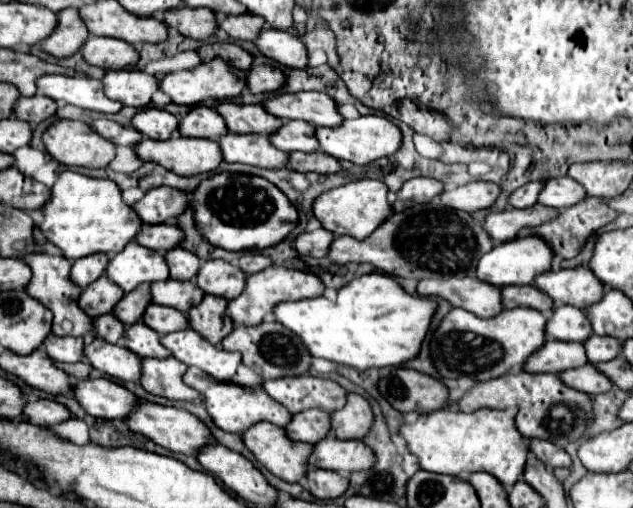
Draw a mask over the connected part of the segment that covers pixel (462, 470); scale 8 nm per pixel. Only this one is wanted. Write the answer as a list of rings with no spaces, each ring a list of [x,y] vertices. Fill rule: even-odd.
[[[447,407],[423,413],[415,423],[403,423],[399,427],[399,435],[405,439],[409,453],[417,457],[419,467],[425,471],[461,479],[467,479],[469,473],[485,471],[497,477],[503,485],[513,485],[521,477],[527,457],[527,439],[517,433],[513,421],[515,413],[515,409],[477,409],[473,413],[461,413]]]

